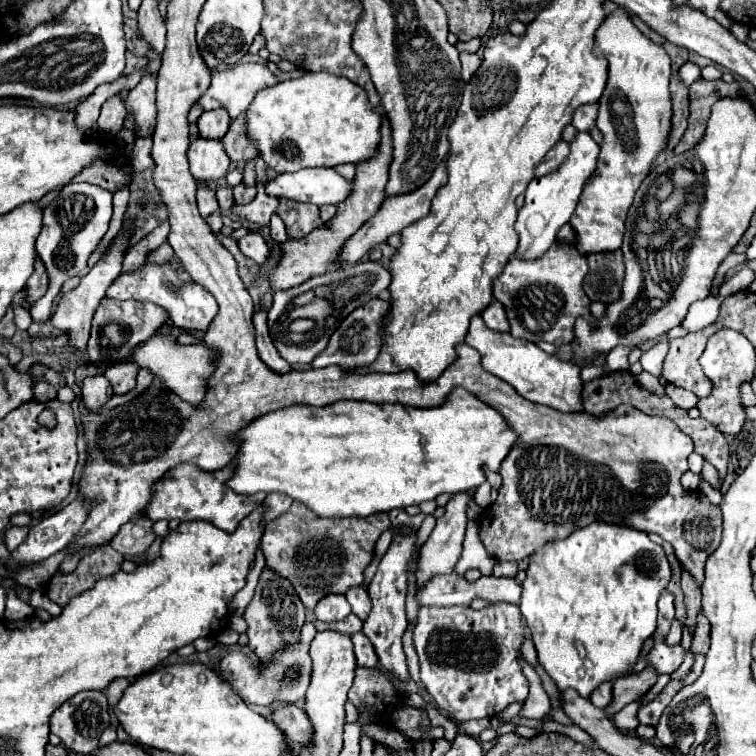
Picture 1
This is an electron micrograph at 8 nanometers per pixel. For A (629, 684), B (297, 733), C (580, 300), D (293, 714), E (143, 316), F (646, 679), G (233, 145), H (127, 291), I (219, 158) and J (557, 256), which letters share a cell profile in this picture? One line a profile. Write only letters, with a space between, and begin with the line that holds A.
A F
B D
C J
E
G
H
I

